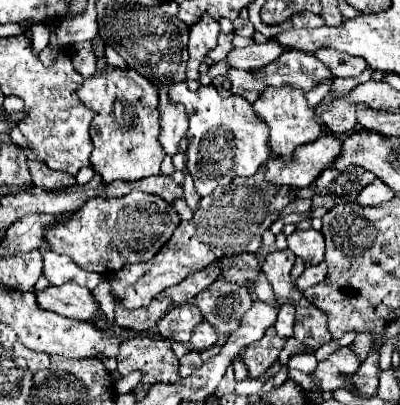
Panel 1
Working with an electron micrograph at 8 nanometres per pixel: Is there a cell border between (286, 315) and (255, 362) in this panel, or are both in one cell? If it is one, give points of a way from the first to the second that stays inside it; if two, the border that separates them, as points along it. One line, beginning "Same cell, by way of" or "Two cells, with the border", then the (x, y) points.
Two cells, with the border (273, 326), (276, 329), (278, 336), (281, 336), (283, 339), (287, 339)

